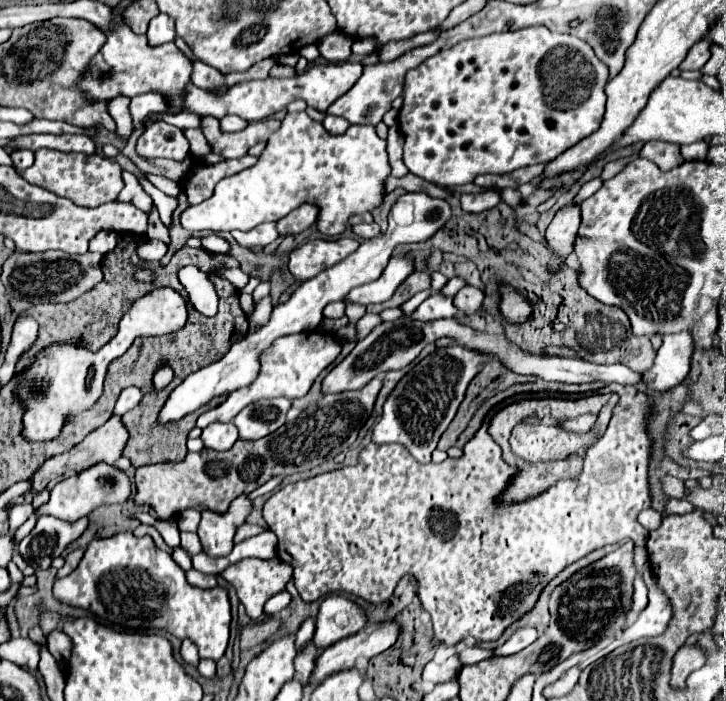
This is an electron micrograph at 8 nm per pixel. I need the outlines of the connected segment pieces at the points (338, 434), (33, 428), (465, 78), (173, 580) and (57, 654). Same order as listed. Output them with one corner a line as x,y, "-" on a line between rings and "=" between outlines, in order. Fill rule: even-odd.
372,378
364,388
340,394
324,394
314,406
306,408
292,424
284,424
266,438
248,442
238,440
232,450
214,452
204,448
202,452
188,454
182,462
150,464
142,466
134,474
134,504
150,506
162,520
170,520
176,510
182,512
190,504
202,504
217,512
228,510
230,502
240,494
248,494
266,484
276,474
296,474
310,470
336,454
344,452
358,436
358,430
368,420
376,396
382,388
380,378
=
54,344
50,346
50,350
38,354
38,360
30,370
24,372
24,380
16,390
20,400
24,400
28,406
28,412
24,414
24,436
28,440
46,442
56,438
66,424
66,416
78,414
94,406
94,402
102,394
102,388
86,386
85,379
91,366
90,350
82,346
-
74,390
76,390
76,402
72,402
70,406
70,398
74,398
=
532,26
532,28
522,28
516,32
506,32
506,34
490,34
482,38
470,38
462,40
452,48
446,48
432,58
424,60
418,68
408,70
404,78
404,90
402,90
402,108
398,112
398,122
400,122
400,134
404,134
404,164
408,170
428,182
440,184
440,186
460,186
474,182
476,176
480,174
508,174
518,168
534,166
534,164
548,164
552,162
558,154
566,152
570,146
578,144
582,138
590,136
592,132
598,130
598,124
602,122
604,116
604,104
606,104
606,94
604,86
608,82
608,66
604,66
594,50
582,42
576,36
570,34
560,34
560,32
550,32
546,26
=
122,532
118,536
92,540
90,546
86,548
86,554
80,560
78,568
74,572
70,572
68,576
56,580
54,598
64,604
70,604
70,606
84,608
84,610
88,610
112,624
118,624
126,630
136,632
136,630
160,628
160,630
168,630
170,634
178,636
180,640
190,638
196,644
200,658
218,660
224,656
224,650
228,646
230,618
232,618
228,592
220,586
216,586
212,590
192,588
186,582
184,572
180,570
180,566
172,560
172,556
168,552
158,550
154,546
152,538
136,538
132,532
=
54,630
52,634
48,634
48,650
62,668
66,666
68,656
70,656
70,642
66,642
66,640
68,640
68,636
64,632
60,634
60,630

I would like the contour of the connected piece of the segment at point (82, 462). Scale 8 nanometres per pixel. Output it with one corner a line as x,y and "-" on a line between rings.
112,416
108,422
104,422
100,428
92,430
80,444
76,444
72,450
64,452
64,454
58,454
54,458
48,458
42,468
36,472
36,476
32,478
32,484
34,484
34,492
42,492
46,488
46,484
66,472
82,472
98,462
110,462
114,464
120,456
122,456
122,450
124,450
124,444
128,440
128,432
126,428
122,426
120,422
120,416

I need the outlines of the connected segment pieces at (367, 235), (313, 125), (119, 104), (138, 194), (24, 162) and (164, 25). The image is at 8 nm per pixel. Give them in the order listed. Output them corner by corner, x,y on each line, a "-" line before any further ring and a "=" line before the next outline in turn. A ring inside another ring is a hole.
372,222
372,224
354,224
354,226
350,226
350,230
358,236
358,238
364,238
364,240
370,240
370,238
374,238
374,236
378,236
380,234
380,226
376,224
376,222
=
306,112
286,114
280,128
268,138
264,152
258,162
234,176
224,178
214,194
198,206
190,206
182,214
182,226
186,230
212,230
212,232
230,232
230,230
252,230
262,222
276,222
284,218
290,210
298,208
304,202
314,202
320,208
318,230
324,236
338,236
348,226
352,214
368,212
382,204
382,186
390,176
386,140
378,138
374,126
350,126
342,136
328,134
320,122
314,122
=
118,96
118,98
114,98
112,102
108,102
108,114
114,118
114,122
116,122
116,138
118,140
122,140
122,142
126,142
128,138
130,138
130,134
132,134
132,128
134,128
134,124
132,124
132,114
130,114
130,108
128,108
128,104
130,104
130,98
126,98
126,96
=
122,172
122,180
124,180
124,188
118,194
118,202
128,202
140,208
142,212
148,212
152,208
152,198
142,190
138,178
130,172
=
16,150
16,152
12,152
12,160
18,170
26,170
28,166
34,164
34,152
32,150
=
158,14
146,32
150,46
162,46
166,42
174,40
174,20
170,20
166,14

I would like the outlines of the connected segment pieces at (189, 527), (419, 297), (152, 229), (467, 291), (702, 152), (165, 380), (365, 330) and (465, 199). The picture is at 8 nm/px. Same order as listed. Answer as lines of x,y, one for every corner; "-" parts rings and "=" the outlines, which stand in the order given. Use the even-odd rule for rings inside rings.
186,510
178,516
176,524
182,532
196,532
198,528
198,522
200,522
200,512
194,512
194,510
=
424,290
424,292
418,292
416,296
412,296
408,302
402,304
404,314
412,314
412,312
414,312
414,310
416,310
416,308
418,308
418,306
428,298
428,296
430,296
430,290
=
155,206
148,213
148,228
146,236
149,239
161,240
167,245
169,245
171,241
169,230
166,228
166,226
164,226
164,224
162,224
=
464,286
464,288
454,296
454,306
456,306
462,314
470,316
470,314
474,314
474,312
480,310
482,300
484,300
484,292
482,292
480,288
=
704,140
690,144
690,146
682,146
680,150
684,156
684,160
706,160
706,152
708,152
708,144
=
170,367
160,368
154,375
153,381
156,381
156,390
162,390
173,379
174,373
=
364,314
358,322
356,322
356,340
366,338
376,326
382,324
382,318
376,314
=
494,190
484,192
484,194
464,194
464,196
460,196
460,206
462,206
462,210
464,210
464,212
472,212
472,214
490,210
490,208
494,208
498,202
500,202
500,196
498,196
498,192
494,192

